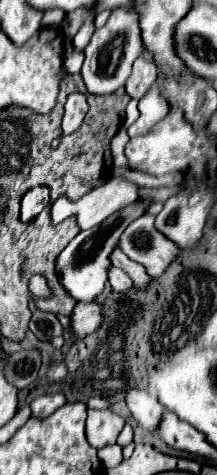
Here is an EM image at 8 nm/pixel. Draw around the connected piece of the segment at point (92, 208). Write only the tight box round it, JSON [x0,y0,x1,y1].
[52,177,138,231]

